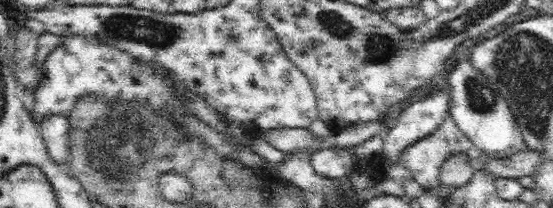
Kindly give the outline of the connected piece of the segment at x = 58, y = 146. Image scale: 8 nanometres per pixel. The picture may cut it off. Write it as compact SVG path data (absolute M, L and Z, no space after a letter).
M52 114L39 123L39 128L50 158L67 169L70 160L69 118L64 114Z

